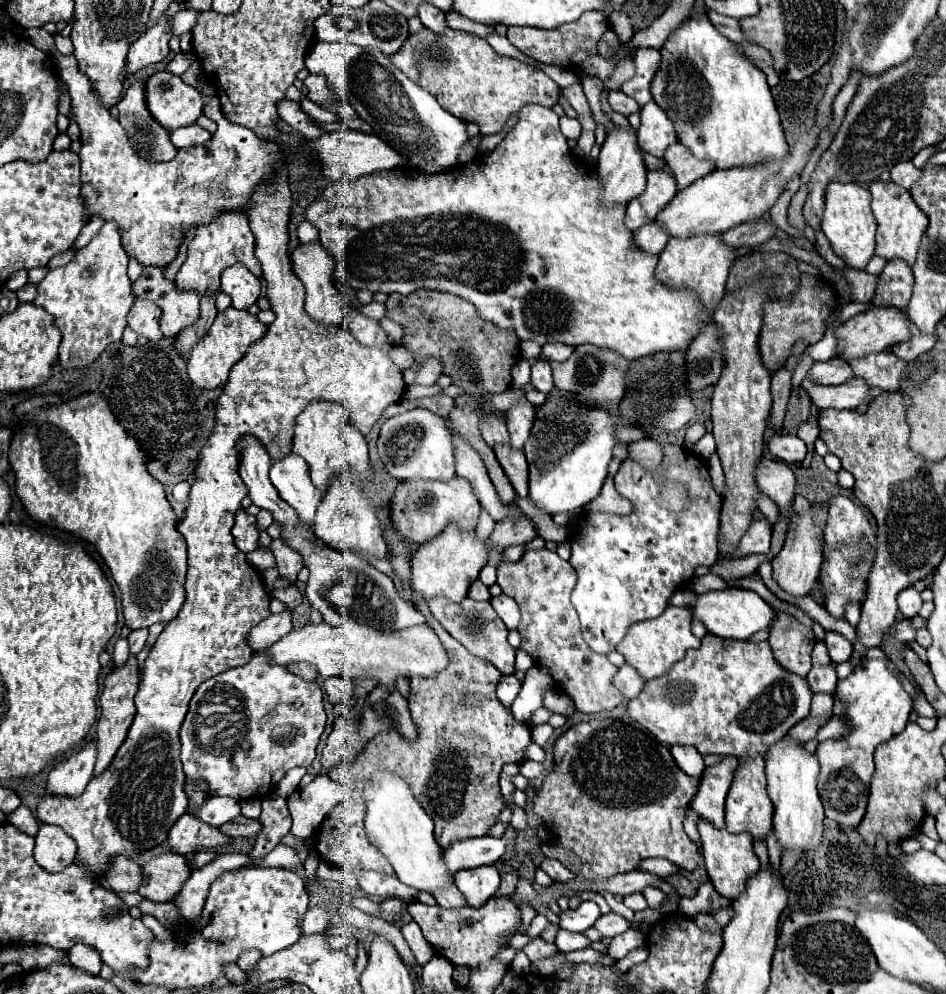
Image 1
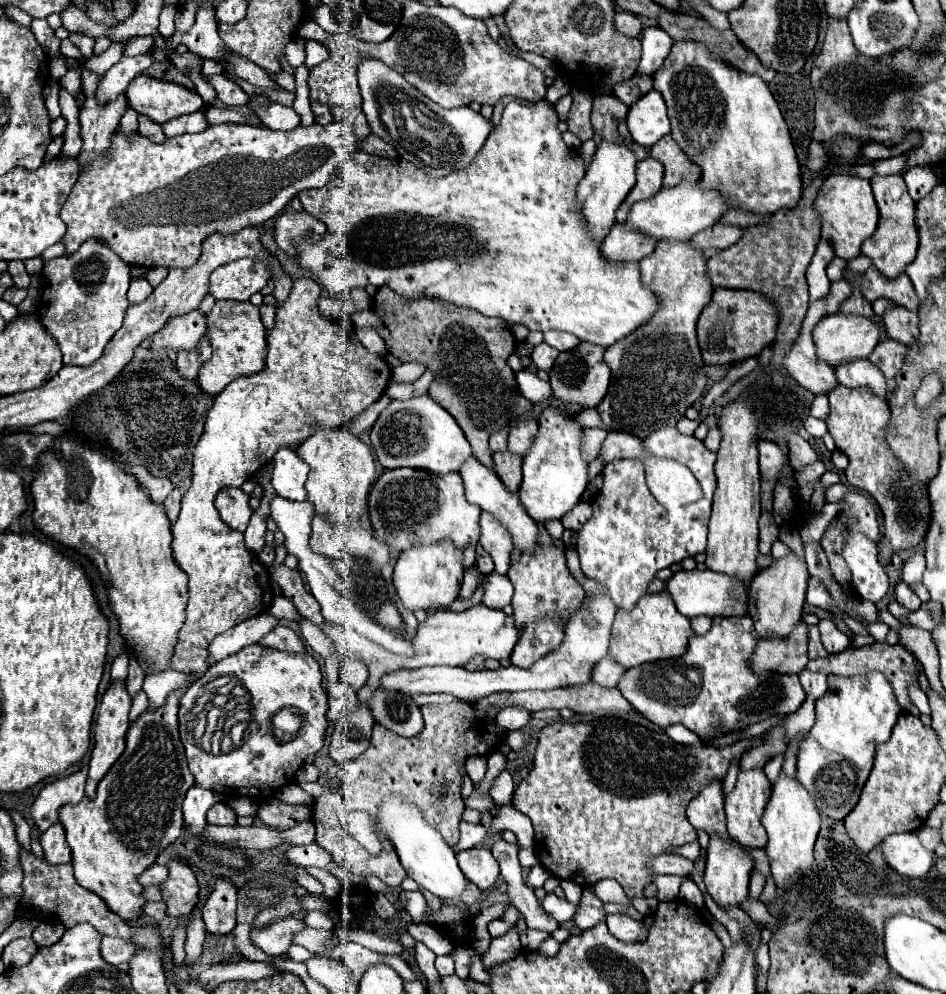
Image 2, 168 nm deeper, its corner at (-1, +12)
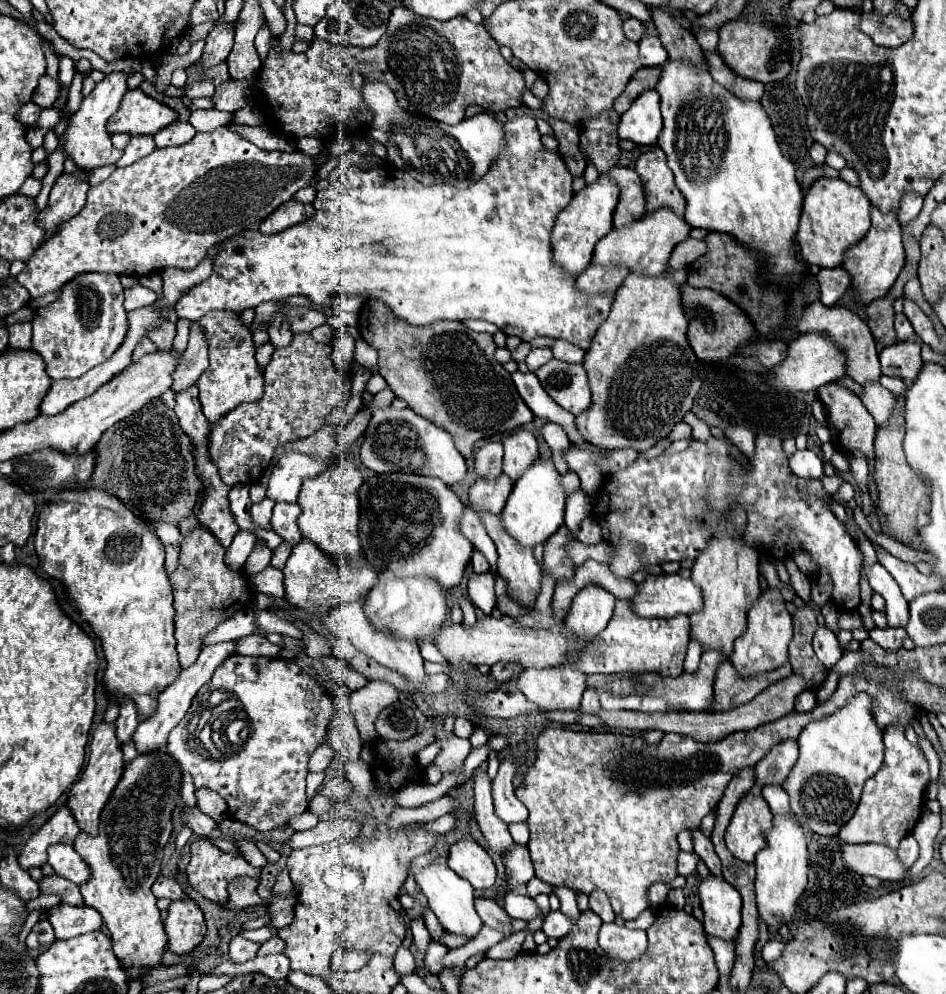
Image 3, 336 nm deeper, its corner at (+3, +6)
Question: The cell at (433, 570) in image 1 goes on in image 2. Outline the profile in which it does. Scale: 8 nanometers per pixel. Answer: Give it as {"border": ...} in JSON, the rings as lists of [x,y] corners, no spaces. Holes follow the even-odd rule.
{"border":[[[439,540],[439,544],[429,546],[413,546],[399,554],[399,560],[395,564],[393,582],[397,588],[397,594],[407,610],[437,610],[447,608],[461,590],[461,580],[465,574],[463,564],[463,550],[455,548],[451,540]]]}

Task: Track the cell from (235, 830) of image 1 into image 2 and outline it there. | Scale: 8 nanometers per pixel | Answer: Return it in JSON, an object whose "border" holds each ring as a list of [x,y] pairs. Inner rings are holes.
{"border":[[[223,802],[215,804],[209,808],[207,812],[207,822],[211,824],[221,824],[221,826],[229,826],[229,824],[237,824],[237,814]]]}

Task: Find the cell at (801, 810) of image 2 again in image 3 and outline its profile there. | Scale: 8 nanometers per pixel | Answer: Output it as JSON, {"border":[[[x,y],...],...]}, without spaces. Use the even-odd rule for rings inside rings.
{"border":[[[775,816],[773,828],[767,834],[769,846],[763,848],[757,858],[757,878],[755,878],[755,900],[757,900],[757,910],[759,918],[769,926],[769,928],[779,928],[781,924],[787,924],[793,914],[799,896],[803,894],[807,886],[807,840],[805,834],[799,826],[799,822],[793,820],[793,816]]]}

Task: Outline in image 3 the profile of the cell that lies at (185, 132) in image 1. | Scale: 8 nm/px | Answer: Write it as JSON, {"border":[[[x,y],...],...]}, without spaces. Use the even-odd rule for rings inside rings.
{"border":[[[173,122],[159,130],[153,138],[157,148],[167,148],[167,146],[181,146],[189,142],[195,136],[195,128],[189,122]]]}

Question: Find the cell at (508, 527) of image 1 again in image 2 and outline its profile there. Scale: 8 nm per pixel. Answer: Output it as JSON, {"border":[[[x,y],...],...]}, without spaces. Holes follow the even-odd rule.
{"border":[[[487,512],[481,514],[481,520],[479,520],[479,524],[481,524],[479,544],[491,554],[491,558],[495,562],[495,572],[507,574],[507,570],[509,570],[509,554],[513,550],[511,536],[507,536],[507,528],[503,528],[503,524],[499,524],[493,518],[495,516],[487,516]]]}

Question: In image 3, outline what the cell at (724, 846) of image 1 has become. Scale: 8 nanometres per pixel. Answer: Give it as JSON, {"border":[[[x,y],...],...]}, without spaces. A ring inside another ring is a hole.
{"border":[[[709,876],[699,886],[705,934],[733,940],[741,926],[741,896],[723,878]]]}

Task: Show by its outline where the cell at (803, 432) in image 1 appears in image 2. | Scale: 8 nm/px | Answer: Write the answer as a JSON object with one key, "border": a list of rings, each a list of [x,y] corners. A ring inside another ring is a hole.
{"border":[[[821,394],[821,396],[817,396],[817,398],[813,400],[809,414],[811,414],[813,418],[821,418],[821,420],[827,418],[827,414],[829,414],[829,404],[827,404],[827,396],[825,396],[825,394]]]}

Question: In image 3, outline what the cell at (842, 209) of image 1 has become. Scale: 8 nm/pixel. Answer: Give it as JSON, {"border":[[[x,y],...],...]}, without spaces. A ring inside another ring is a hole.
{"border":[[[817,178],[805,194],[801,226],[797,232],[797,242],[803,260],[807,264],[817,264],[821,268],[839,266],[843,262],[845,250],[867,234],[871,226],[869,210],[871,202],[867,200],[867,196],[863,196],[861,188],[849,186],[839,178]]]}

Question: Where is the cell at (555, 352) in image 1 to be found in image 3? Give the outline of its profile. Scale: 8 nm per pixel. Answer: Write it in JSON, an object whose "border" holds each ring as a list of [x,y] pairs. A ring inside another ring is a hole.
{"border":[[[557,340],[551,350],[553,350],[553,356],[555,356],[555,358],[559,358],[559,360],[563,360],[563,362],[571,362],[571,364],[583,362],[583,356],[585,356],[585,352],[583,352],[581,348],[573,346],[573,344],[567,342],[567,340]]]}

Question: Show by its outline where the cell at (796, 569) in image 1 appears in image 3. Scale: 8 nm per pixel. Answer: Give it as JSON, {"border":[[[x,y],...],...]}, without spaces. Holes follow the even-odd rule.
{"border":[[[765,588],[759,596],[757,606],[749,610],[749,626],[747,632],[735,640],[733,652],[731,652],[731,664],[735,666],[737,674],[741,678],[753,678],[761,672],[771,672],[783,664],[789,662],[787,656],[787,646],[793,638],[793,624],[791,624],[791,614],[785,608],[785,600],[779,594],[779,590]]]}

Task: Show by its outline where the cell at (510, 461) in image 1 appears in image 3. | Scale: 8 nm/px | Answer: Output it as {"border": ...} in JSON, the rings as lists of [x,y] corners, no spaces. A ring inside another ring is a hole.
{"border":[[[501,474],[495,480],[477,480],[469,488],[469,502],[475,506],[475,510],[491,512],[491,514],[501,514],[507,496],[511,494],[513,482]]]}

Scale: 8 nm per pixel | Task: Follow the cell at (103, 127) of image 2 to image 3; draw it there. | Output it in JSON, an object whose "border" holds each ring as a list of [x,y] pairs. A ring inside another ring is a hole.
{"border":[[[61,174],[51,190],[49,204],[39,212],[39,222],[43,222],[43,230],[47,230],[47,238],[59,230],[59,226],[71,220],[85,206],[85,196],[89,190],[87,180],[79,180],[71,174]]]}

